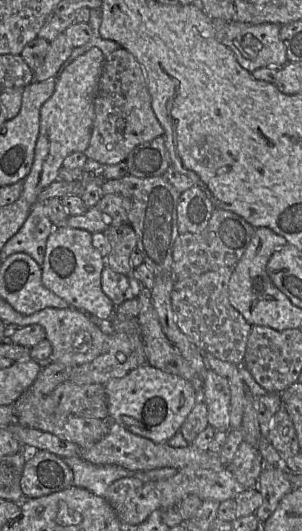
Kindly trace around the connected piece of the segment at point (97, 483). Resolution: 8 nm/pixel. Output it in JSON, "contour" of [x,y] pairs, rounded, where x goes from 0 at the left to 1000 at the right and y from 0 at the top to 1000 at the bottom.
{"contour":[[[268,861],[209,863],[242,889],[242,913],[295,923],[321,934],[348,936],[348,911],[371,911],[411,898],[440,898],[447,887],[384,876],[311,876]]]}

